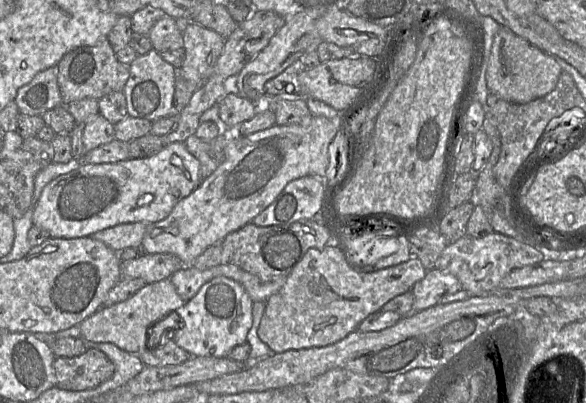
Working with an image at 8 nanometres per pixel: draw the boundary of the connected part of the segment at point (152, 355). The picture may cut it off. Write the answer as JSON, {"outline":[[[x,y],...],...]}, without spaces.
{"outline":[[[169,336],[152,341],[152,347],[138,356],[145,366],[152,367],[179,365],[191,358],[191,355],[179,347]]]}

